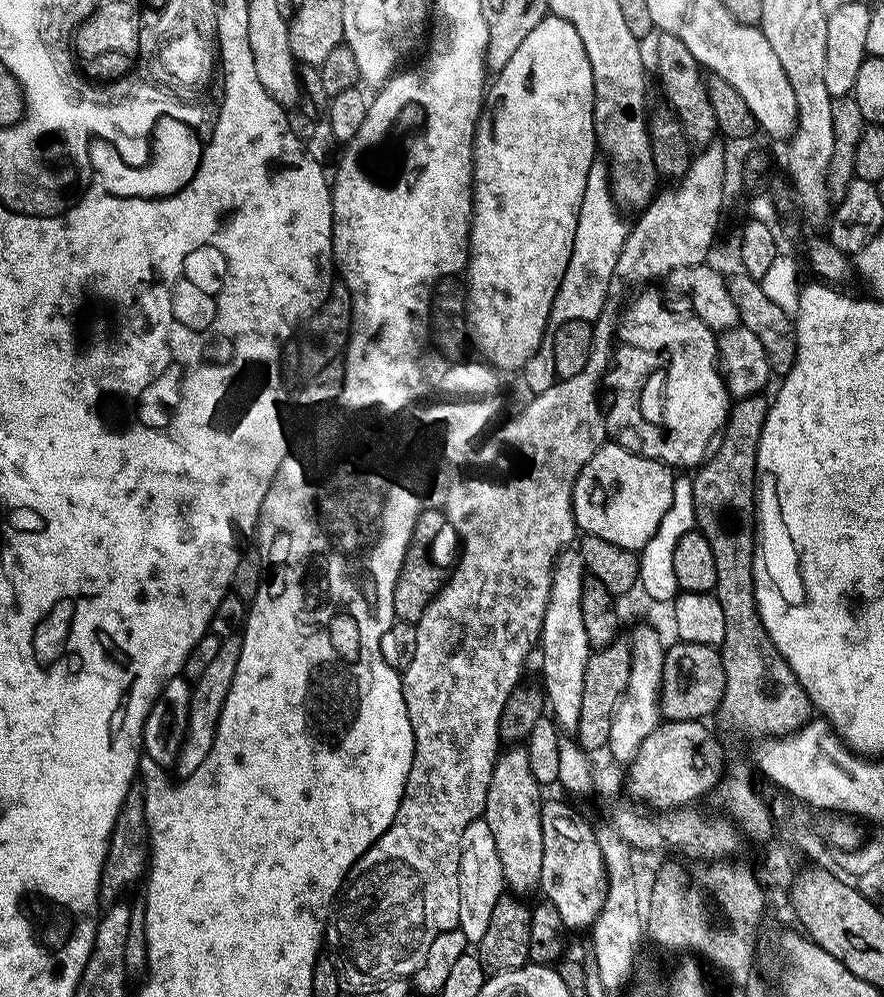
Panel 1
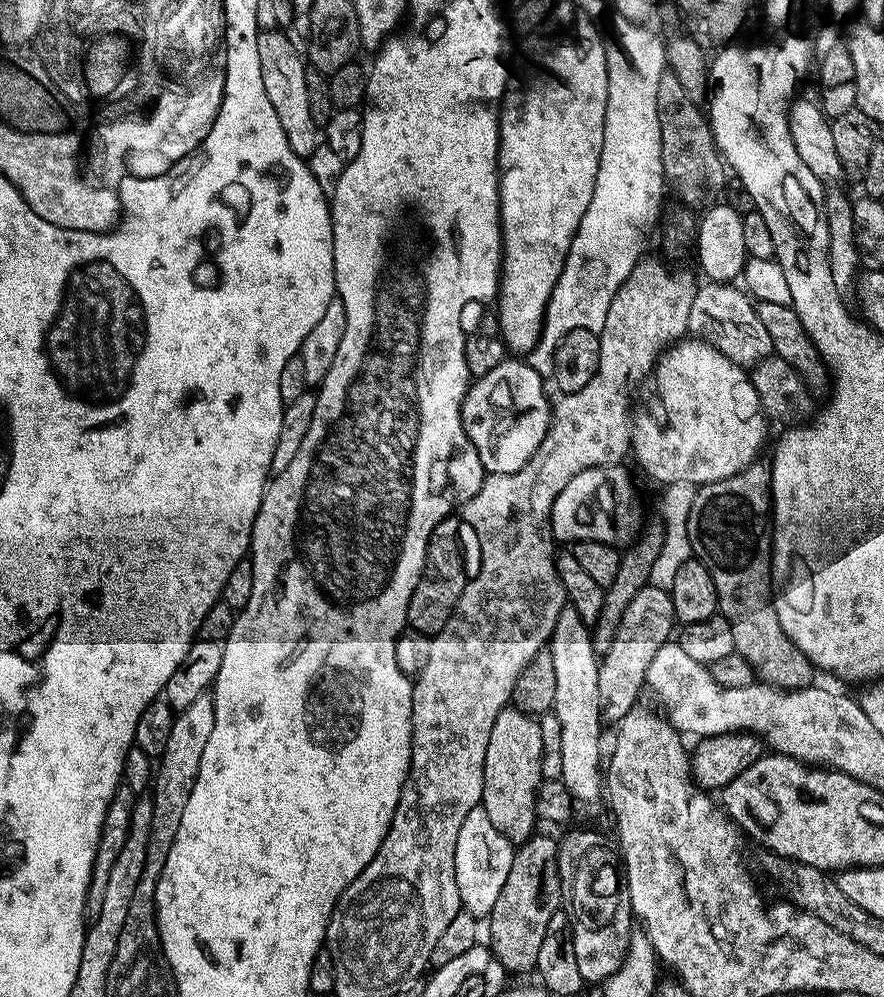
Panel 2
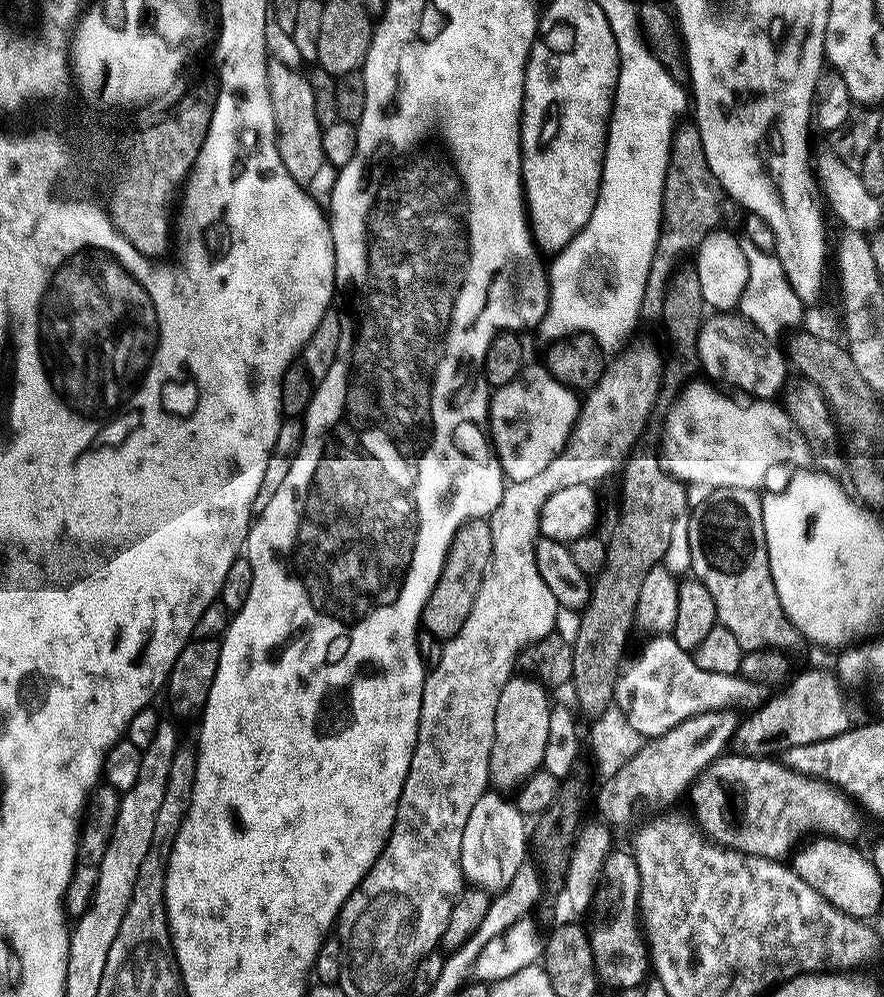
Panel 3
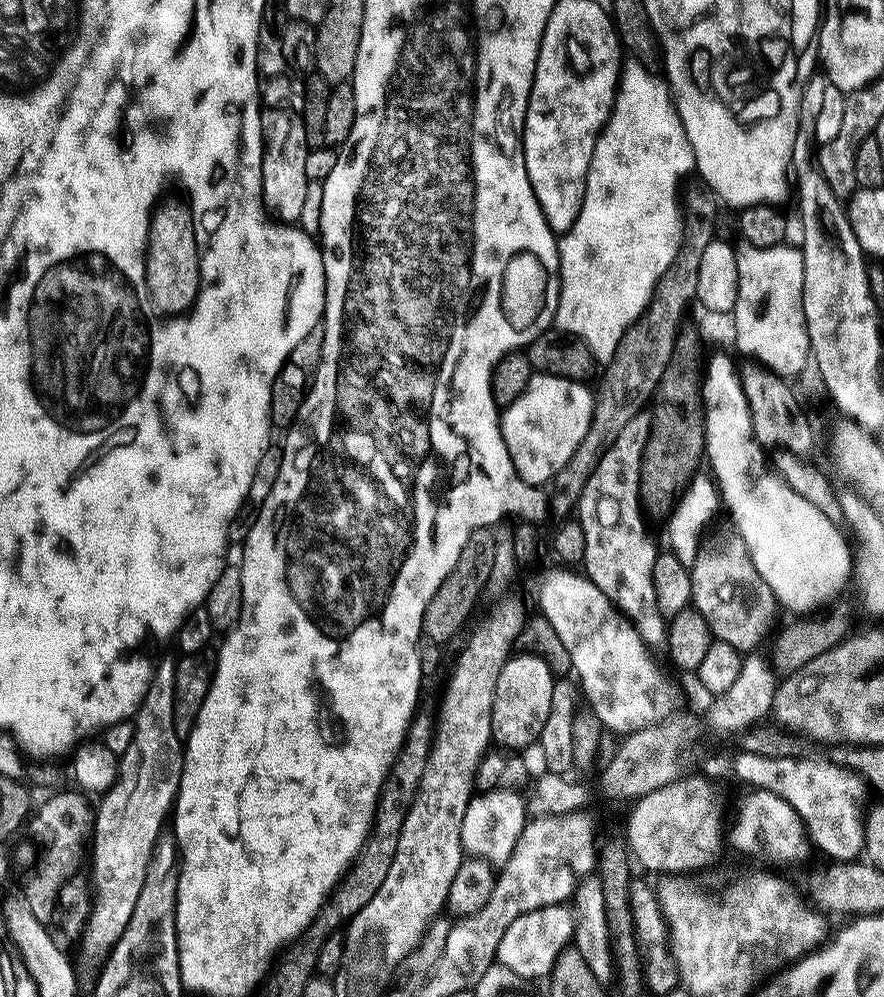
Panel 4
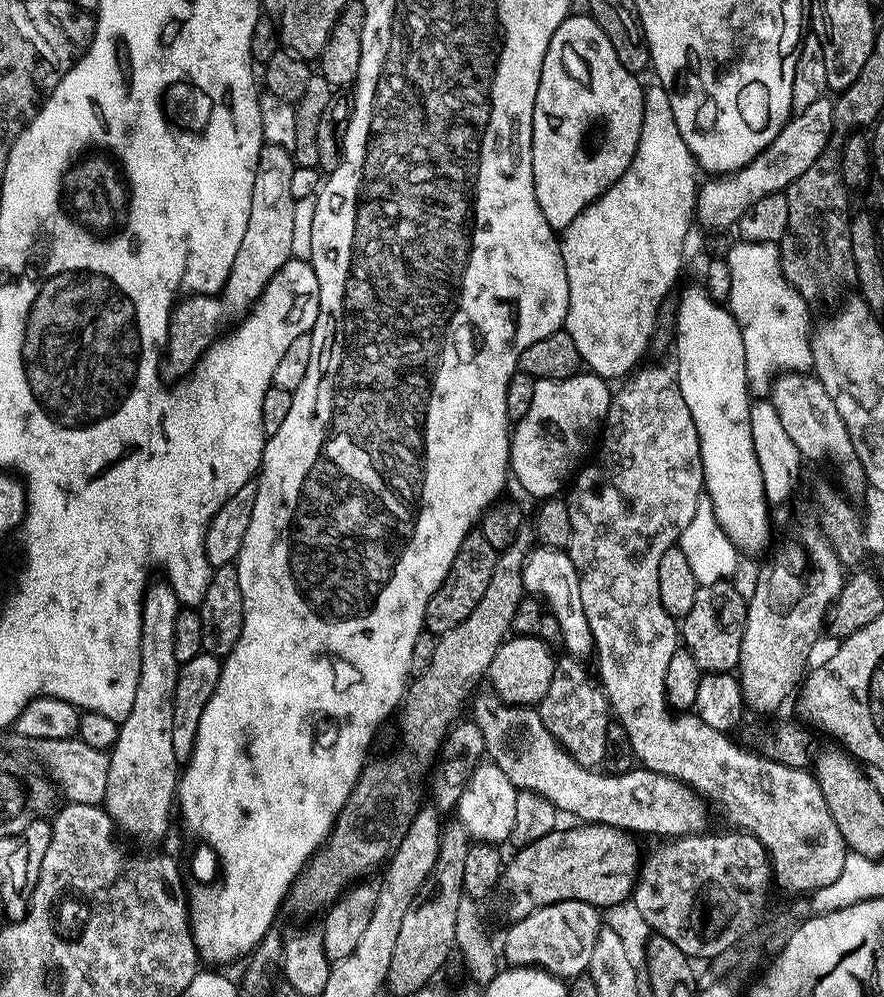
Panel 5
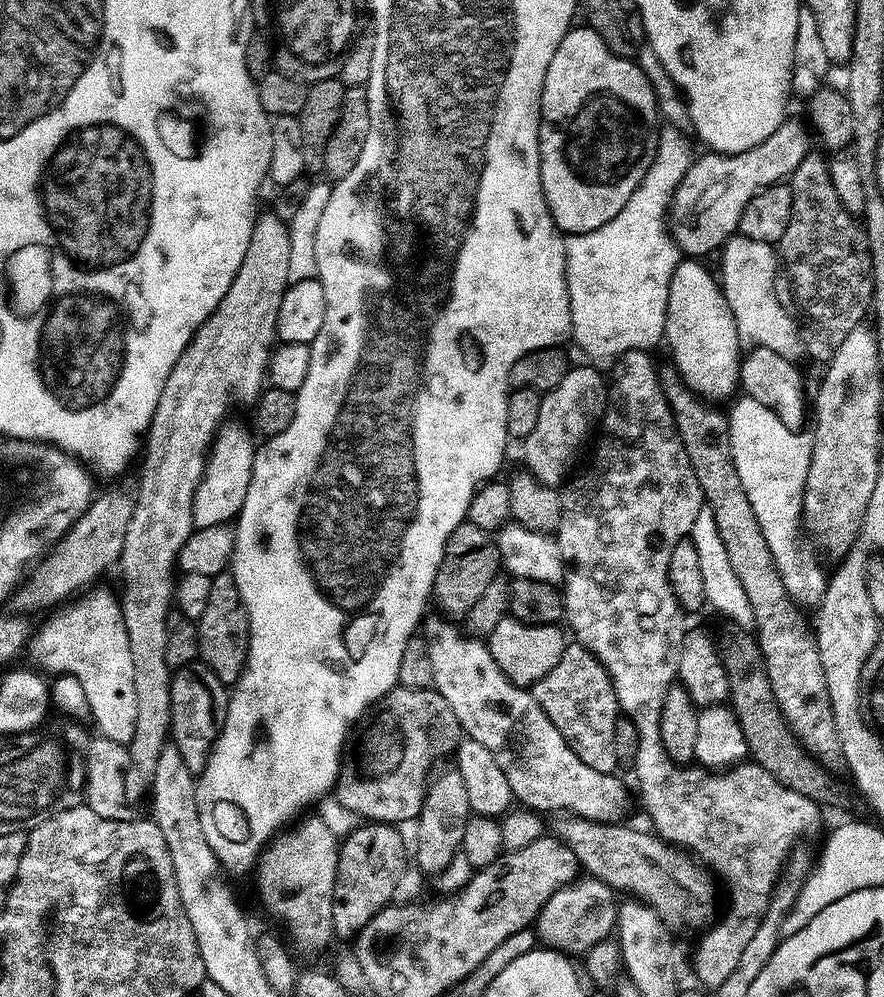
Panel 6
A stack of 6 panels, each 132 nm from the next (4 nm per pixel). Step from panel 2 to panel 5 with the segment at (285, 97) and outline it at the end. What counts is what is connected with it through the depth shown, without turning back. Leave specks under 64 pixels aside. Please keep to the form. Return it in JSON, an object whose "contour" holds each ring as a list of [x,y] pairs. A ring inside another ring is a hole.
{"contour":[[[265,143],[260,150],[260,157],[256,163],[256,177],[254,178],[254,190],[250,198],[250,218],[246,222],[246,234],[242,246],[232,263],[232,269],[228,275],[228,281],[224,283],[224,289],[228,292],[225,296],[222,292],[218,298],[208,294],[208,320],[200,320],[200,328],[216,328],[219,333],[225,331],[226,326],[220,323],[220,316],[224,316],[224,304],[228,304],[228,312],[232,312],[236,318],[243,317],[249,311],[251,305],[255,304],[263,294],[264,288],[278,274],[278,270],[286,261],[293,259],[291,254],[291,243],[293,241],[294,212],[297,202],[291,193],[291,183],[296,170],[296,162],[292,159],[291,151],[282,146]]]}

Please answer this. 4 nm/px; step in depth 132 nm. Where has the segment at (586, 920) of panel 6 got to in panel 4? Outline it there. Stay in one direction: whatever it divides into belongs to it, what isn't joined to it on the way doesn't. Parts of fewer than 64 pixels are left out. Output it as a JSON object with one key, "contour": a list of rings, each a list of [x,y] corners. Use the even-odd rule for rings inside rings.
{"contour":[[[563,903],[524,912],[510,924],[506,936],[500,940],[496,951],[497,963],[510,968],[519,979],[543,979],[551,972],[558,954],[571,943],[574,935],[575,915]]]}

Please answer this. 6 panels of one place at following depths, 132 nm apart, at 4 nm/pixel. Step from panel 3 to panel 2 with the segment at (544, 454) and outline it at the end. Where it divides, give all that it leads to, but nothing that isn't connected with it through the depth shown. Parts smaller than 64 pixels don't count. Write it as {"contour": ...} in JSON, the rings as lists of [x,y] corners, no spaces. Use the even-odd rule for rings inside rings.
{"contour":[[[506,358],[484,377],[471,381],[460,413],[466,434],[484,463],[485,473],[514,474],[538,450],[552,423],[552,408],[544,384],[545,377],[520,358]]]}

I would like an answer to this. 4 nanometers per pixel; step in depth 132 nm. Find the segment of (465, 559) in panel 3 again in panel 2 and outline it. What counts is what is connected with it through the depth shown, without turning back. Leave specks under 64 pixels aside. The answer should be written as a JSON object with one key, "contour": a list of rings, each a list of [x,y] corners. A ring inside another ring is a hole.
{"contour":[[[455,515],[448,516],[436,524],[428,543],[424,572],[420,575],[418,586],[410,598],[407,627],[429,638],[444,629],[470,579],[470,572],[464,569],[464,552],[460,549],[460,528],[462,529],[461,521]]]}

